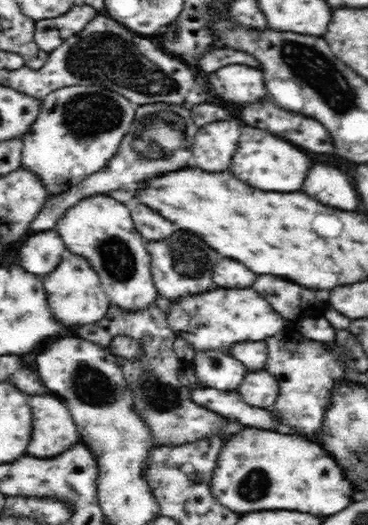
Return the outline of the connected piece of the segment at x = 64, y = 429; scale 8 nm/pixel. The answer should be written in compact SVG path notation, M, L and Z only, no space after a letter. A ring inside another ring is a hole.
M32 395L30 405L34 411L30 456L54 457L79 443L77 423L60 398Z

